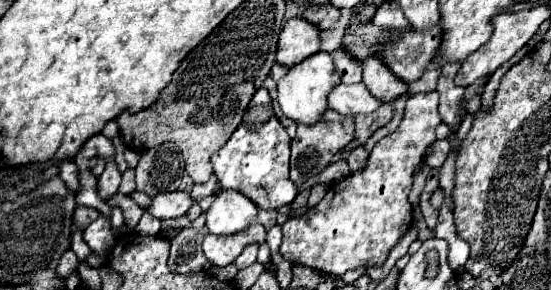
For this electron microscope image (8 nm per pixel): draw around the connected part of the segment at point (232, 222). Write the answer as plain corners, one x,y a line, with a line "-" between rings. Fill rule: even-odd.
218,191
206,211
206,227
216,235
232,235
256,221
256,205
238,191

